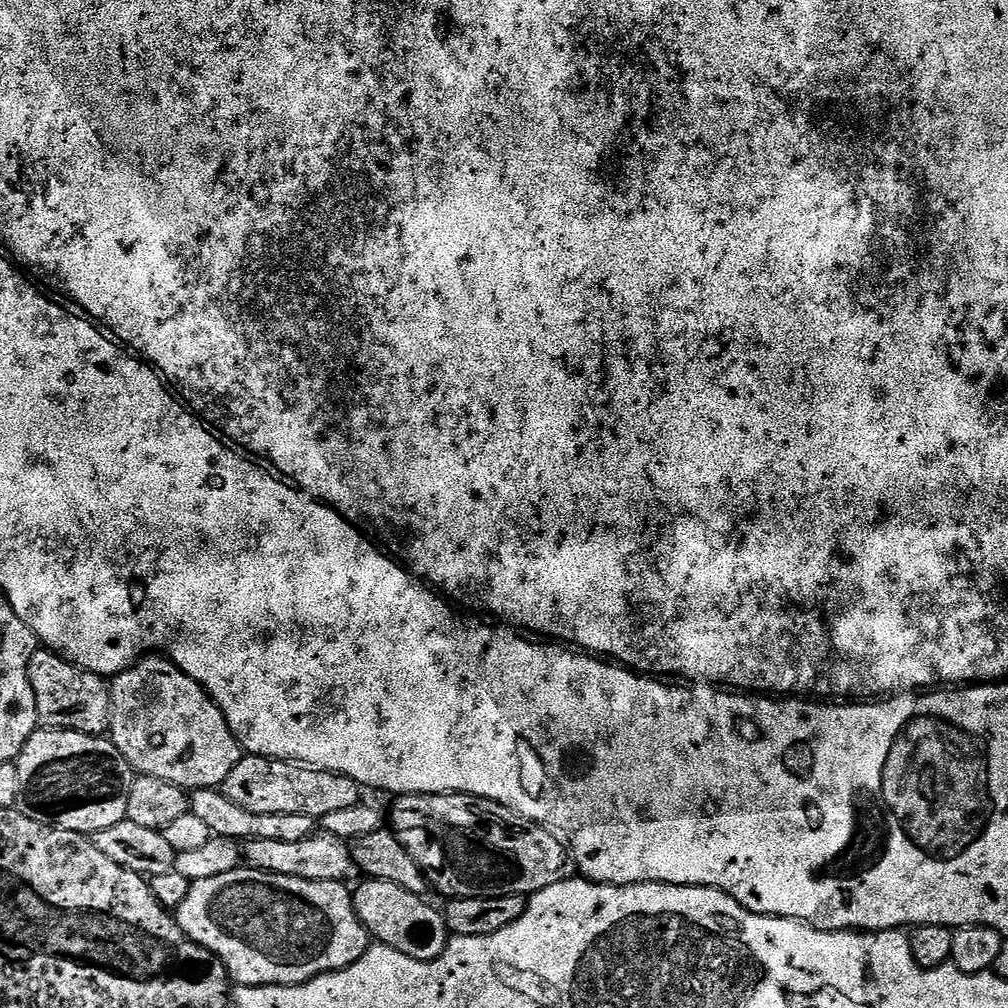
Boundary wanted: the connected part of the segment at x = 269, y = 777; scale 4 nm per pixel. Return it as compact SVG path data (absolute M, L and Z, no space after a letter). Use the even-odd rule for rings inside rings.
M245 755L230 770L230 774L224 779L222 791L225 798L242 806L242 810L254 814L298 814L299 816L311 816L319 818L326 814L335 814L337 810L346 810L350 806L361 803L361 785L354 783L350 778L339 776L333 772L317 772L315 768L297 766L286 760L270 760L266 756Z

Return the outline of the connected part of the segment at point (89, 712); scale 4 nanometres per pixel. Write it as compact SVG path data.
M37 650L30 658L34 698L40 724L52 730L81 732L87 736L104 736L112 722L112 697L105 677L80 668L71 660L51 650Z

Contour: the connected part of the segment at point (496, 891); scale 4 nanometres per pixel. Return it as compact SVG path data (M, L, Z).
M402 796L395 801L396 809L392 812L392 824L397 836L400 838L401 844L407 848L411 856L422 858L422 867L426 873L426 880L429 885L432 884L438 891L448 900L465 900L466 898L482 898L489 896L490 898L502 898L503 896L523 896L525 898L533 896L535 892L546 890L546 886L554 886L563 880L571 880L577 875L576 859L573 858L568 850L568 845L549 832L547 828L538 829L538 834L530 832L530 836L526 836L524 840L516 840L514 848L520 856L522 862L518 862L518 878L514 876L464 876L464 866L438 866L438 852L426 852L426 850L434 850L438 848L438 840L432 840L434 834L430 834L430 796Z

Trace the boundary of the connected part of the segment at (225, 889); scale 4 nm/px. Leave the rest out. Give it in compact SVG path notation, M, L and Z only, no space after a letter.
M241 866L216 878L191 881L189 893L174 910L174 919L195 944L204 947L205 953L223 962L237 985L265 988L305 984L324 972L342 970L366 954L370 937L352 905L353 893L348 886L338 880L314 882Z

